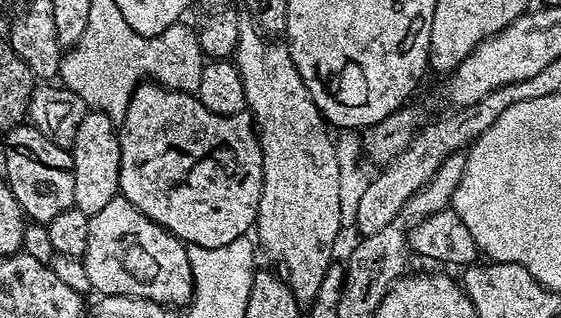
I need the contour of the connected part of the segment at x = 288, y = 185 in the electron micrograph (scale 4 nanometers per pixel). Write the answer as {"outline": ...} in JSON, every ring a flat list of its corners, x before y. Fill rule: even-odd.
{"outline":[[241,26,234,62,246,89,246,104,258,132,264,162,264,184,254,235,258,243,260,238,259,246,264,246,280,262,279,270,297,300,311,301,322,285,322,277,326,277,328,268,333,266,332,250,336,247,336,238,340,235,340,227,342,228,336,140,328,120,324,118,318,105,314,105,310,89,306,89,306,81,302,81,292,55,283,42,265,37,255,26]]}

